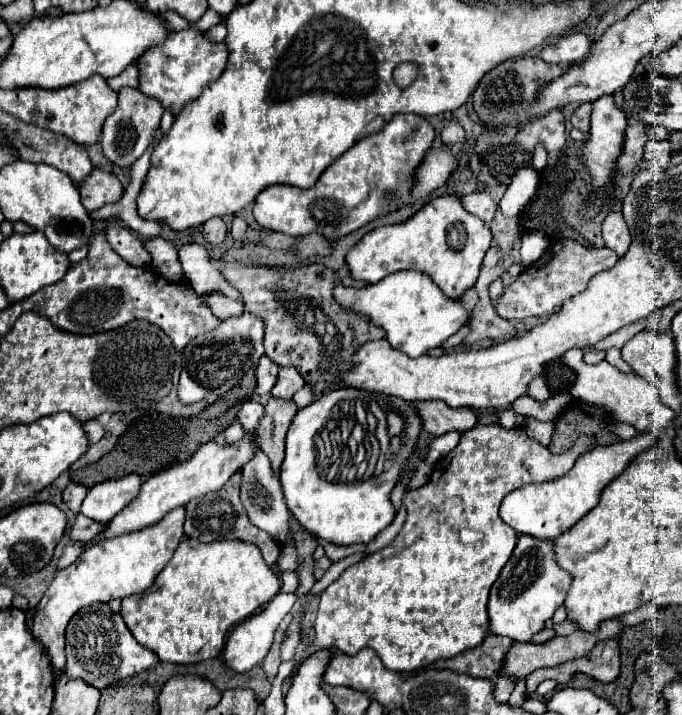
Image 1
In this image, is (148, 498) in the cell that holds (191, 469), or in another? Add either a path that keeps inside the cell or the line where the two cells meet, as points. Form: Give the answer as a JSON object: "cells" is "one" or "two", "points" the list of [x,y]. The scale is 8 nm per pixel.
{"cells":"one","points":[[148,501]]}

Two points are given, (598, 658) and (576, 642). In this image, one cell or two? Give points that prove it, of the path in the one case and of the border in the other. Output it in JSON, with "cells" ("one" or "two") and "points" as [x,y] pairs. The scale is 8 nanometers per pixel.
{"cells":"two","points":[[526,680],[537,669],[556,667],[567,663],[567,661],[580,659],[588,655],[599,643],[609,639],[618,640]]}

